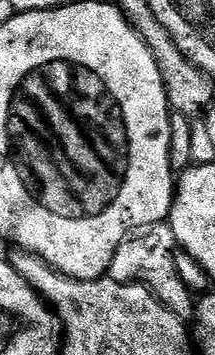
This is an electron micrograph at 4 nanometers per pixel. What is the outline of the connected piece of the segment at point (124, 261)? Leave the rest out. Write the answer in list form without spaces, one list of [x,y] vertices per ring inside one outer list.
[[[159,221],[146,227],[138,227],[129,233],[118,251],[114,251],[114,259],[110,263],[107,276],[122,283],[145,285],[166,308],[174,311],[174,315],[188,319],[196,310],[196,301],[180,274],[176,253],[178,254],[178,246],[171,224]]]

